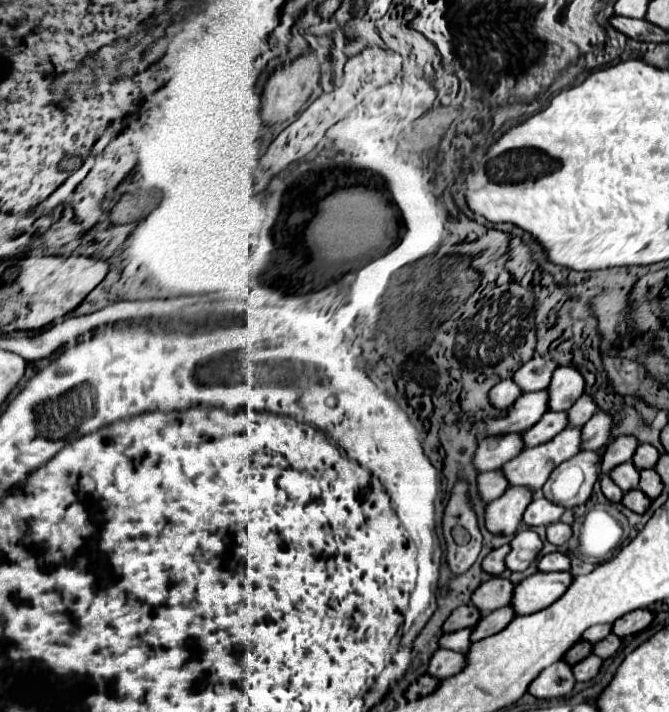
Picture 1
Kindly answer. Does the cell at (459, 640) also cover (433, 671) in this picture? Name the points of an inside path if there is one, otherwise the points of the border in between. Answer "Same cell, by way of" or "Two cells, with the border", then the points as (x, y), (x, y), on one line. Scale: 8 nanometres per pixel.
Two cells, with the border (439, 648), (447, 649), (450, 651), (456, 651), (456, 653), (465, 654)

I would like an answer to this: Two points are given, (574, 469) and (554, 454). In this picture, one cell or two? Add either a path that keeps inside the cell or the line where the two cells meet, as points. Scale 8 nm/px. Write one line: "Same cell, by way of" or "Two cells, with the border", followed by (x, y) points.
Two cells, with the border (540, 493), (546, 481), (551, 477), (552, 471), (557, 469), (563, 462), (569, 461), (581, 450)

